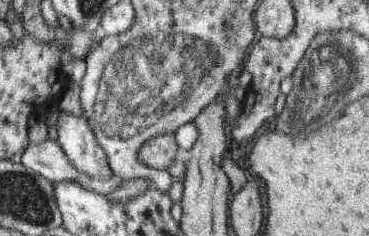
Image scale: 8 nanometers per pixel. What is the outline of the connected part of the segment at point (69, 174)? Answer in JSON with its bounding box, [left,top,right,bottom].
[21,138,87,183]

